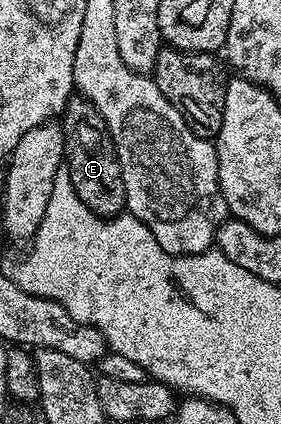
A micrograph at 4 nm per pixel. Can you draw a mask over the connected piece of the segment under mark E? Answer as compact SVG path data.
M80 97L70 98L59 119L65 132L65 161L71 177L71 185L75 185L77 196L102 219L111 219L126 210L125 186L123 185L123 169L119 165L117 150L113 144L111 133L95 105Z

